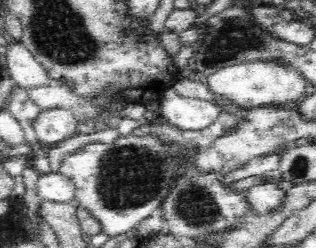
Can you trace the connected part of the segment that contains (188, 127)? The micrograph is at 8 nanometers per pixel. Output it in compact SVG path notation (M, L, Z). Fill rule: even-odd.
M170 88L157 106L157 118L182 131L201 131L224 109L214 101L182 98Z

